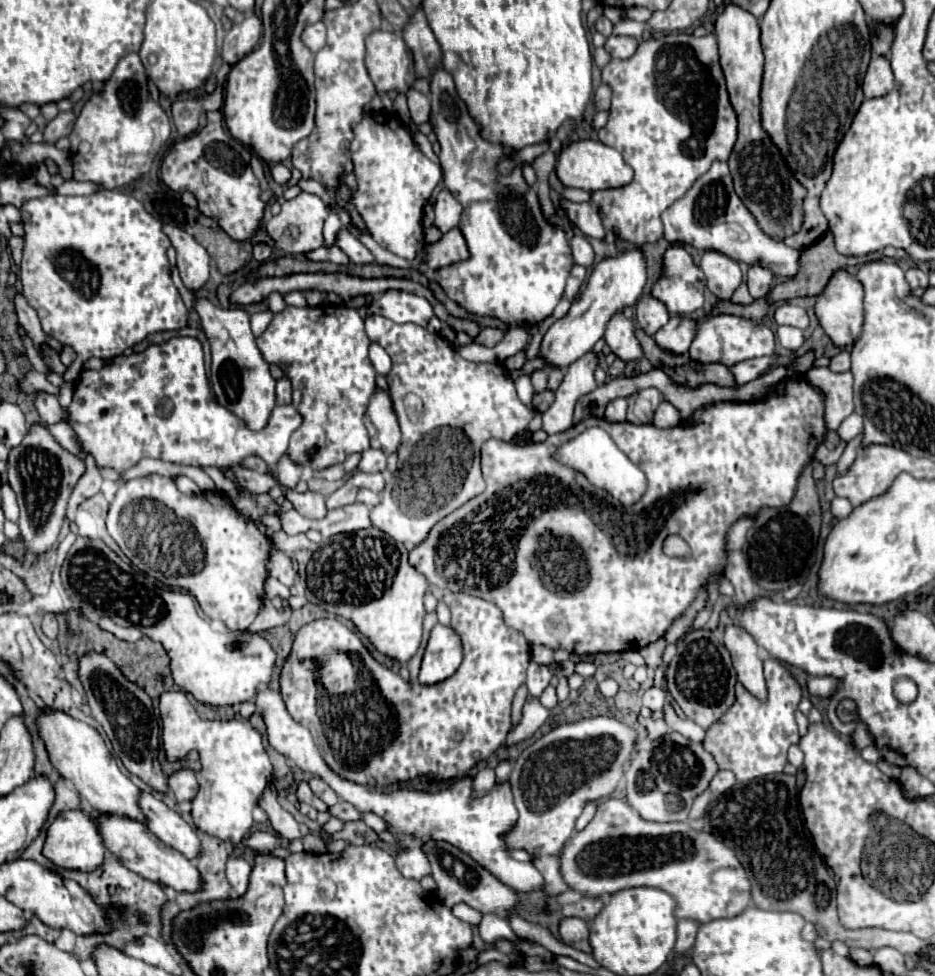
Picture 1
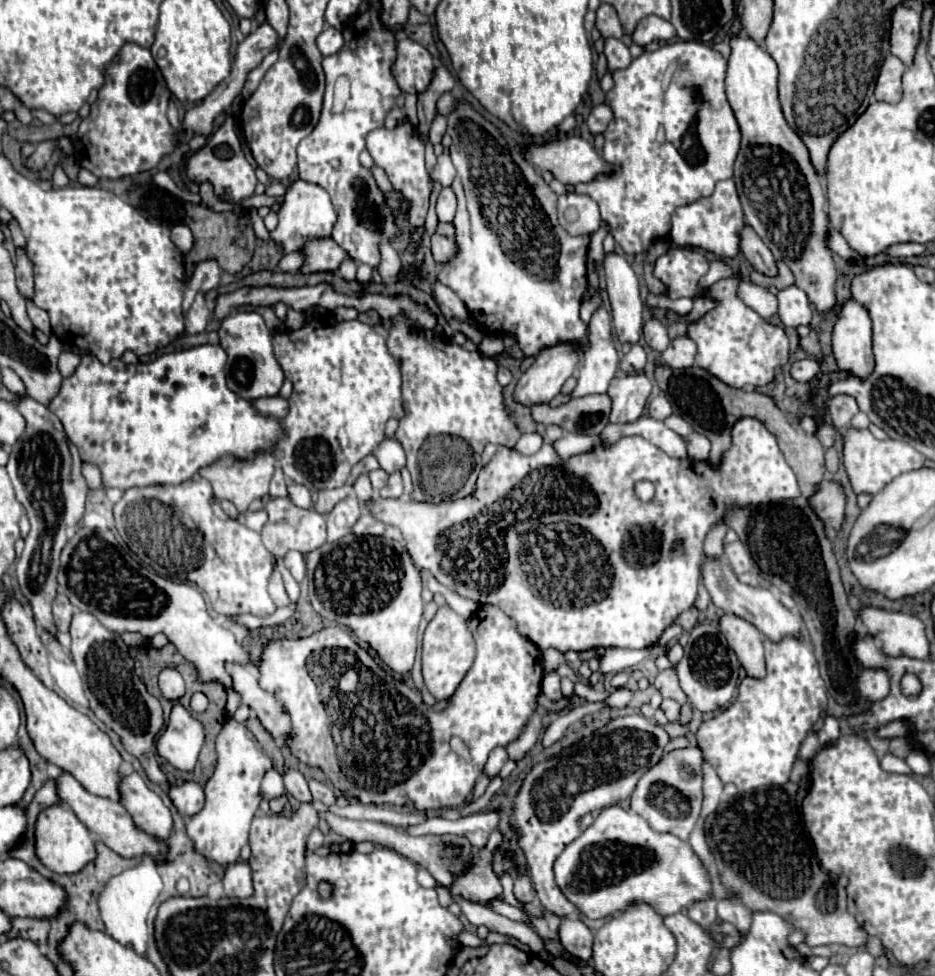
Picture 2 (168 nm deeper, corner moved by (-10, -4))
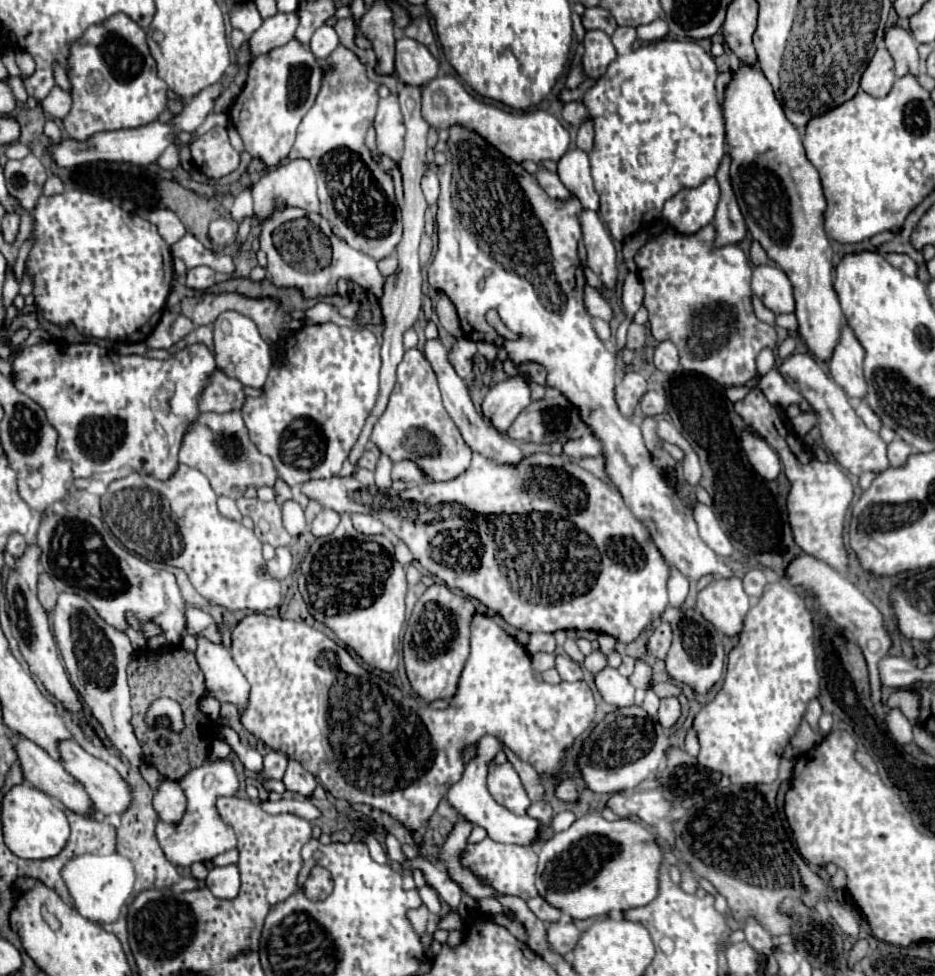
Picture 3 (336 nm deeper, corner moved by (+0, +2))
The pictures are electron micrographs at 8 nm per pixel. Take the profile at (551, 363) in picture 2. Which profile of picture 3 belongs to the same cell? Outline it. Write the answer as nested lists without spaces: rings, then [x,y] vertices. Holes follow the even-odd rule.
[[[515,374],[503,382],[491,386],[483,400],[483,414],[491,418],[493,426],[505,432],[521,410],[531,404],[529,374]]]

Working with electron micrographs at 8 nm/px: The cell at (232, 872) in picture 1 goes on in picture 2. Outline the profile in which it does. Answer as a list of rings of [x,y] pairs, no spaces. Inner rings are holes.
[[[247,862],[231,864],[223,876],[223,886],[225,886],[225,894],[229,894],[229,896],[249,898],[253,894],[249,864]]]

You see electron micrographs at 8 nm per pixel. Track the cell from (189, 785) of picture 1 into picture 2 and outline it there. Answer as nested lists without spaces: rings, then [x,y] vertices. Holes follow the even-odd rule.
[[[185,782],[181,786],[171,786],[169,798],[183,818],[197,814],[205,804],[203,788],[197,782]]]

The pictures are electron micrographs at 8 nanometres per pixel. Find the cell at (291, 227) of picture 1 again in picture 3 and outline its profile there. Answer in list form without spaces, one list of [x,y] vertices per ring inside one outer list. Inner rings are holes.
[[[291,160],[289,164],[269,170],[253,186],[253,202],[255,202],[255,216],[259,218],[259,222],[265,222],[265,218],[269,218],[269,214],[275,214],[277,210],[281,210],[281,206],[297,206],[301,210],[319,214],[319,198],[317,198],[315,174],[313,174],[311,164],[307,160]]]

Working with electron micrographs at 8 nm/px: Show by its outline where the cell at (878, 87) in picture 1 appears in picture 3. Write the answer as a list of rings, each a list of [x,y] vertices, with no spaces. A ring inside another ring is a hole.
[[[881,46],[877,48],[875,56],[871,58],[867,70],[861,76],[861,88],[875,98],[883,98],[889,94],[893,82],[895,82],[893,58],[889,56],[887,48]]]

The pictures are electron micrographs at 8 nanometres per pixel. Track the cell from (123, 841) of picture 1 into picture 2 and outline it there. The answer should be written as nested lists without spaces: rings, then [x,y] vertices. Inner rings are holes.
[[[61,770],[59,778],[55,780],[57,782],[57,796],[63,804],[67,804],[75,816],[89,828],[89,832],[97,838],[97,840],[103,840],[111,850],[119,852],[121,856],[127,856],[127,858],[141,858],[141,856],[151,856],[151,858],[163,858],[165,856],[165,846],[155,840],[151,834],[145,834],[141,830],[135,828],[131,816],[127,816],[125,808],[119,804],[119,802],[113,802],[109,798],[103,798],[103,796],[95,796],[95,794],[89,794],[69,772]]]

